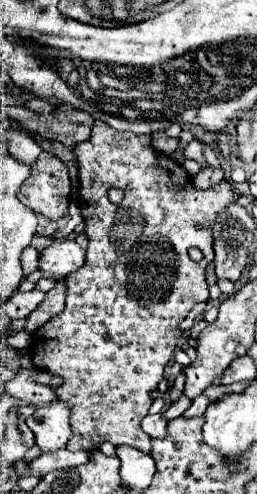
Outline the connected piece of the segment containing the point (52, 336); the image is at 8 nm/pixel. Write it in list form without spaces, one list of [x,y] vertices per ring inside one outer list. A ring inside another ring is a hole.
[[[95,121],[89,141],[75,145],[73,151],[75,151],[77,161],[79,161],[79,209],[81,209],[81,215],[85,219],[85,233],[89,237],[87,259],[85,259],[85,265],[81,269],[77,269],[75,273],[65,277],[65,285],[67,285],[67,303],[65,303],[65,309],[63,309],[63,313],[55,315],[49,323],[45,323],[39,331],[35,331],[31,335],[29,355],[31,355],[33,363],[41,371],[47,371],[51,375],[59,375],[63,379],[63,383],[55,391],[57,391],[59,399],[63,399],[63,401],[67,401],[71,405],[71,431],[73,431],[73,435],[71,435],[71,439],[67,443],[69,451],[81,451],[81,449],[83,451],[93,451],[103,441],[111,441],[113,445],[131,445],[131,447],[137,447],[137,449],[149,453],[151,451],[151,437],[147,433],[143,433],[139,423],[147,415],[147,411],[149,411],[149,407],[153,403],[149,393],[157,389],[159,381],[163,379],[163,369],[165,369],[167,361],[173,357],[173,351],[179,345],[181,331],[177,329],[177,325],[187,317],[187,313],[191,311],[191,307],[195,303],[201,303],[201,301],[209,299],[209,287],[207,287],[207,281],[205,281],[205,267],[213,261],[213,235],[205,227],[211,221],[215,221],[215,217],[217,217],[217,213],[221,209],[225,209],[231,201],[235,201],[235,195],[233,195],[233,191],[231,191],[227,181],[221,181],[221,183],[217,183],[211,189],[197,191],[193,187],[193,183],[191,183],[191,177],[187,175],[187,171],[179,163],[175,163],[167,155],[159,155],[151,147],[151,137],[149,135],[135,135],[135,133],[129,133],[129,131],[123,133],[123,131],[111,129],[103,121]],[[113,187],[127,191],[123,201],[121,201],[121,205],[111,203],[109,197],[107,197],[107,191],[113,189]],[[189,247],[199,247],[203,251],[203,259],[201,261],[189,259],[189,255],[187,255]]]

